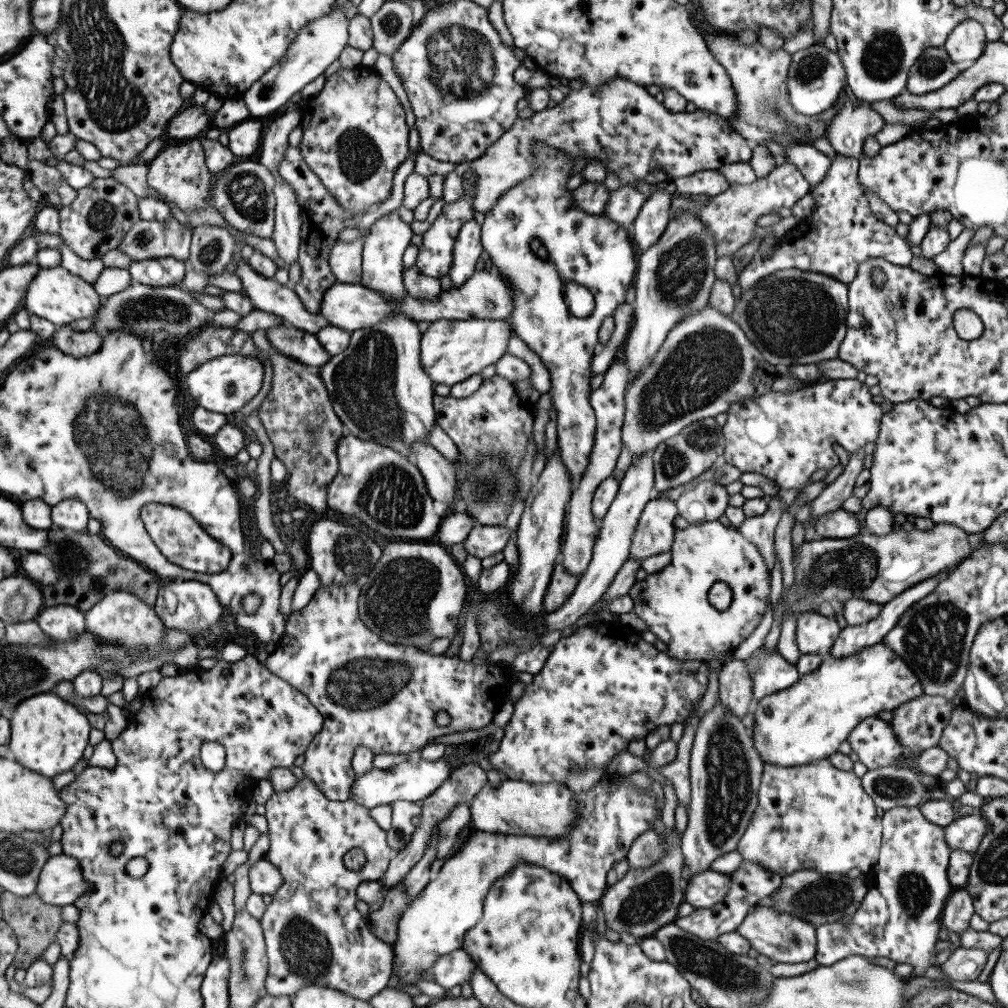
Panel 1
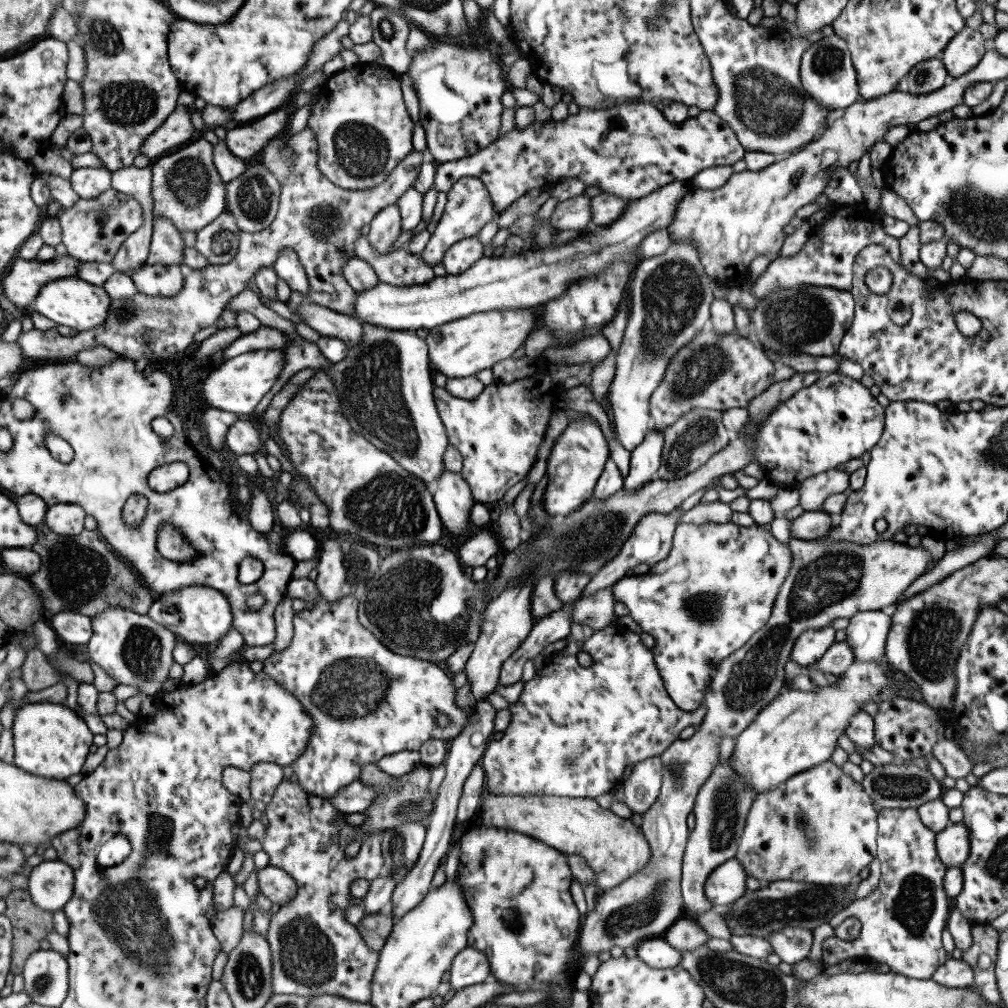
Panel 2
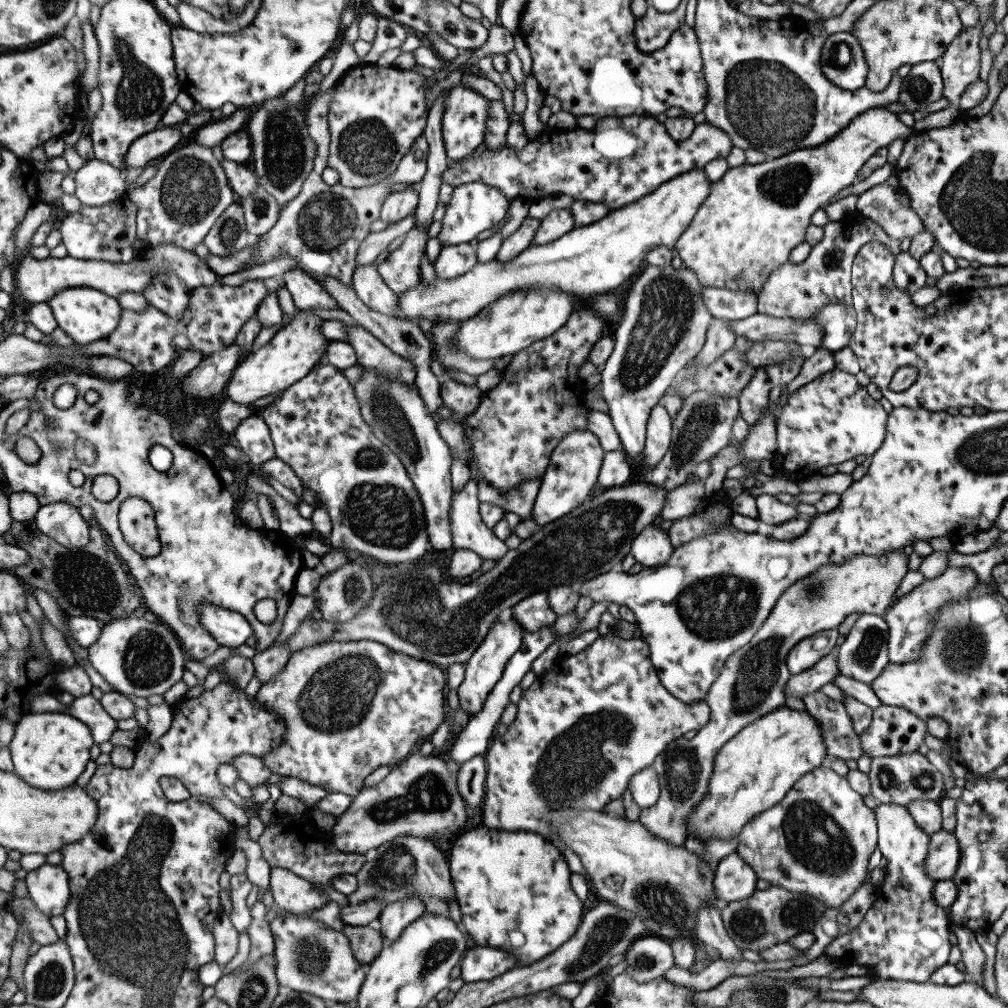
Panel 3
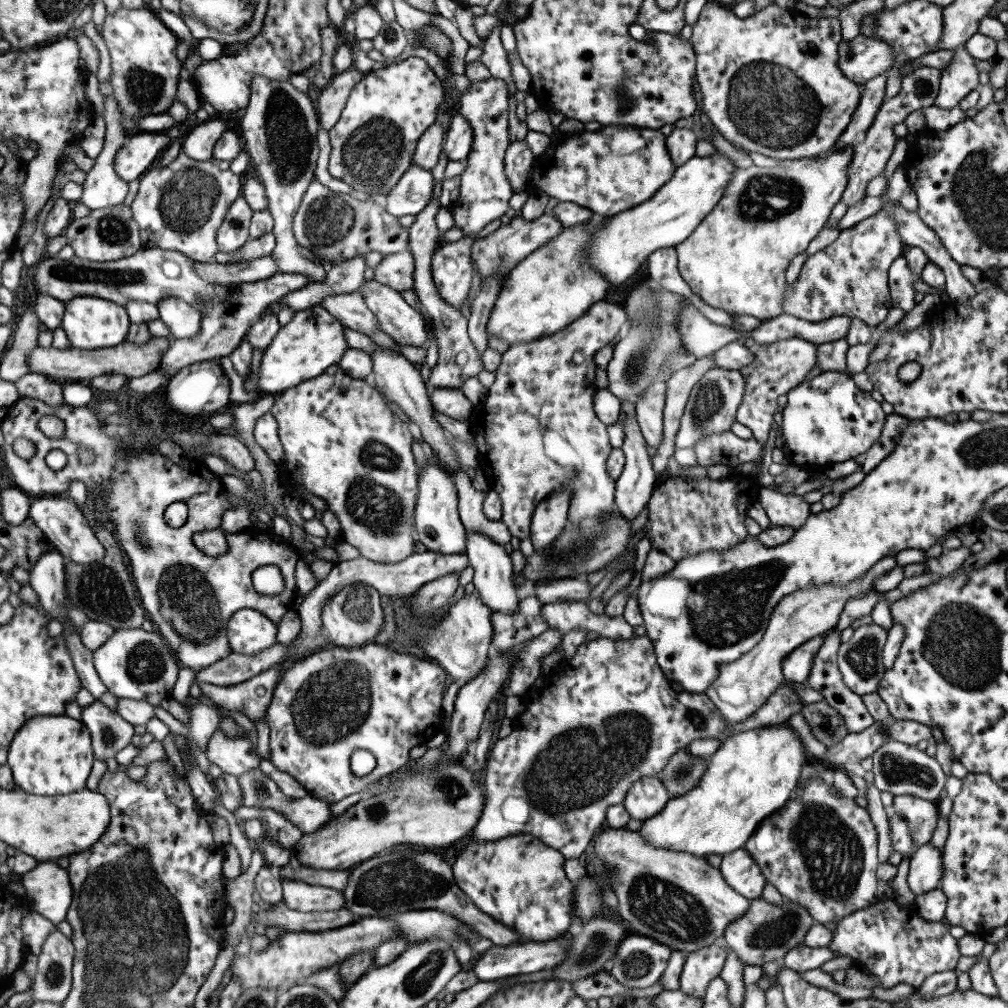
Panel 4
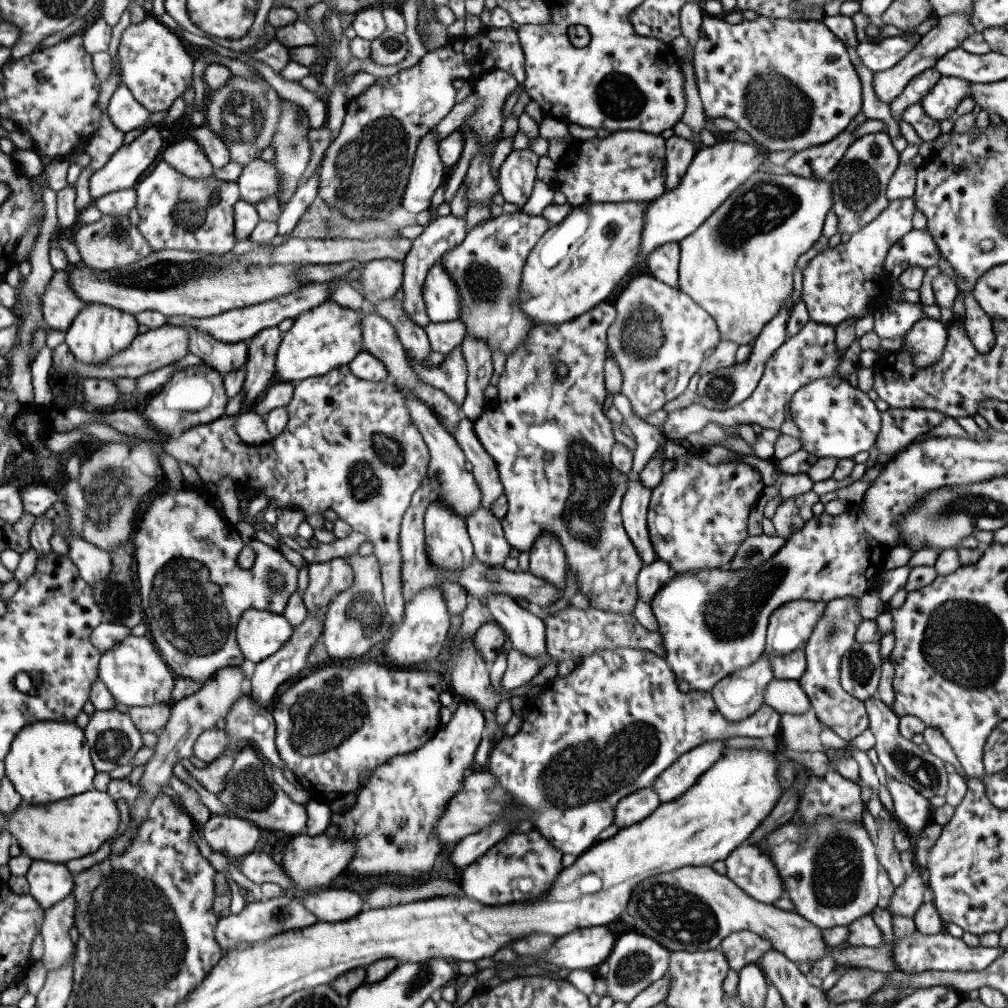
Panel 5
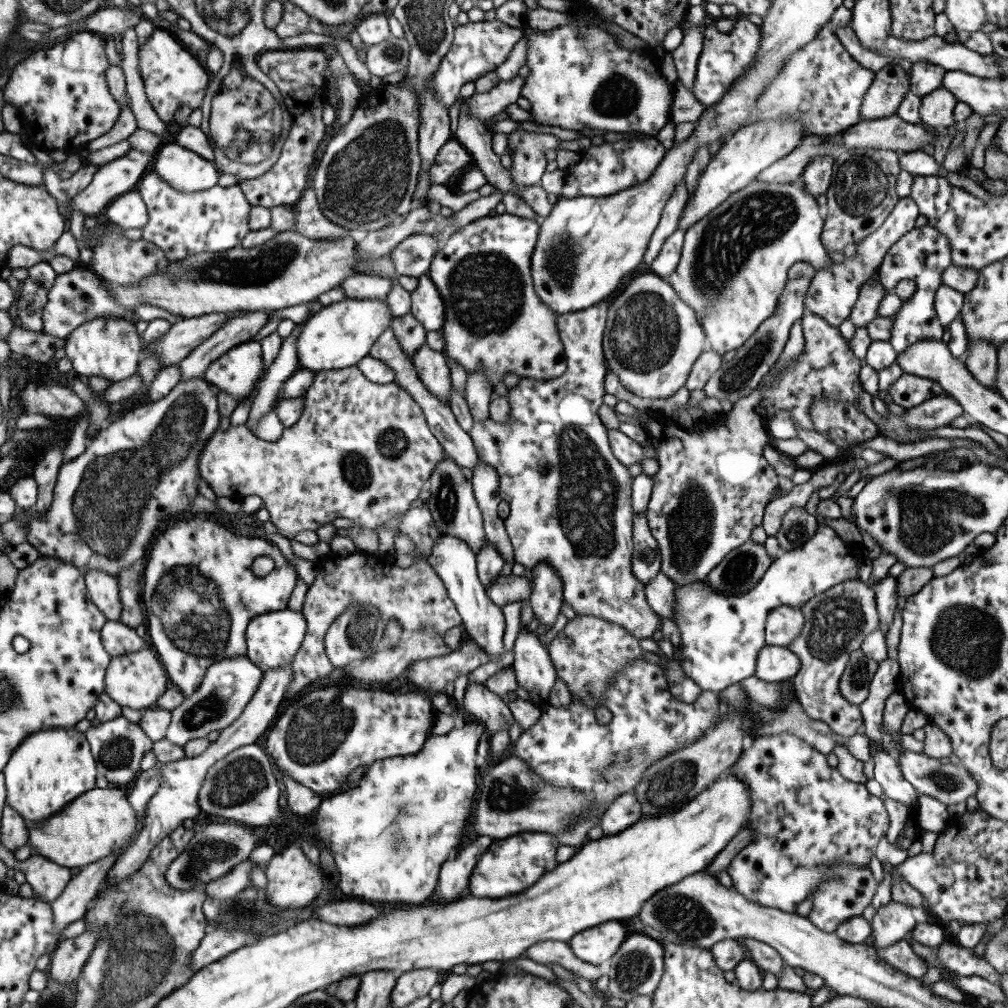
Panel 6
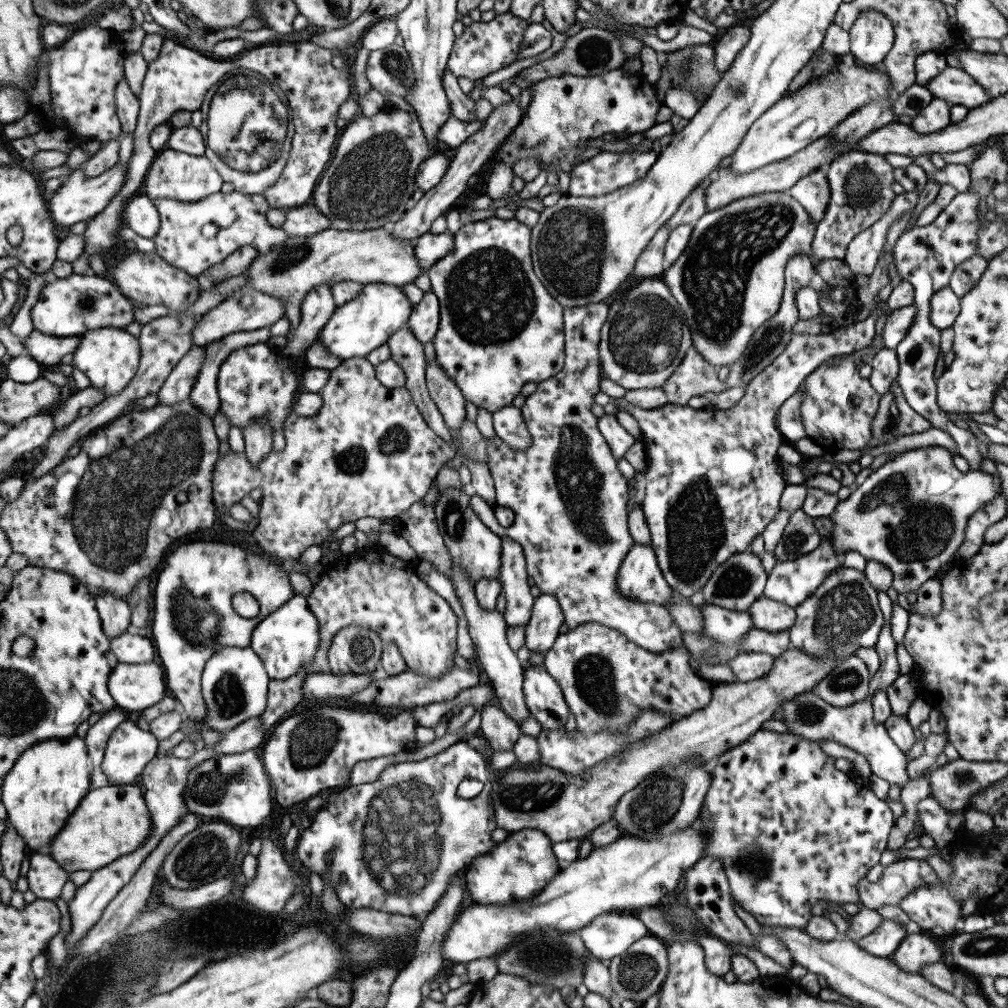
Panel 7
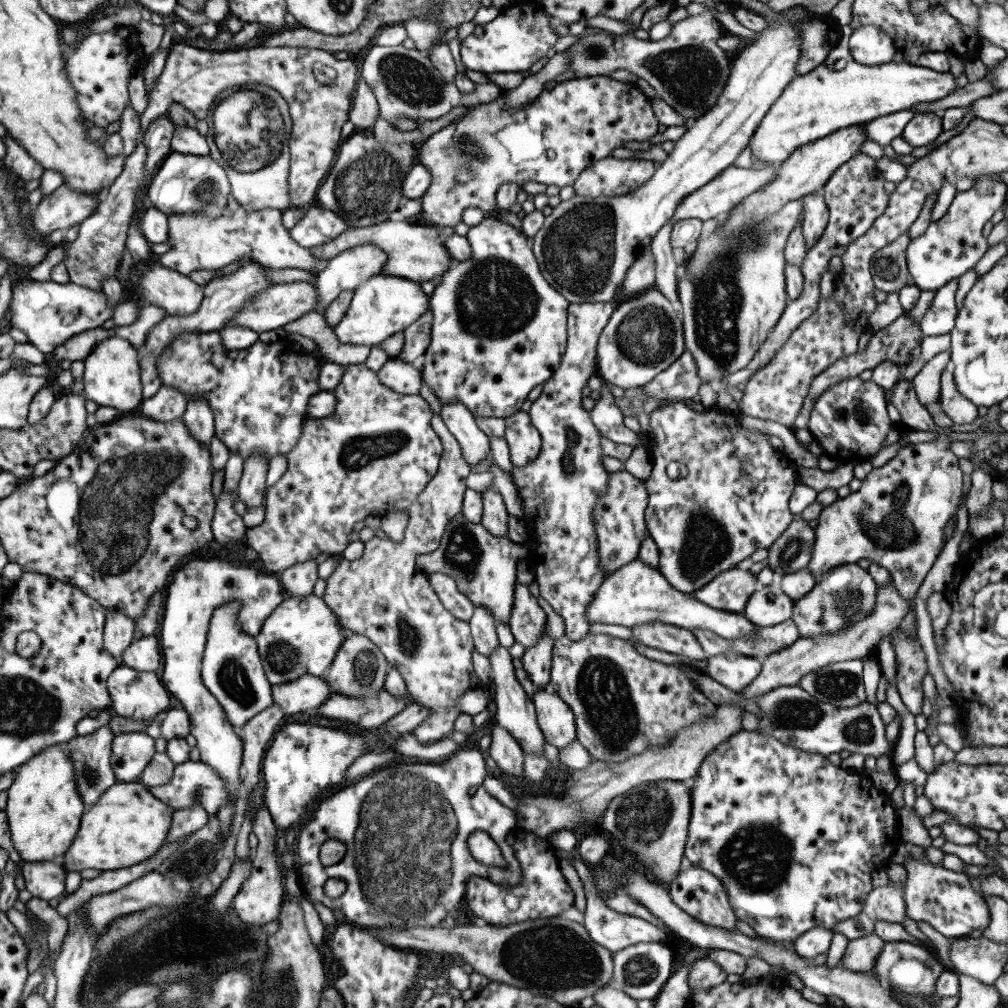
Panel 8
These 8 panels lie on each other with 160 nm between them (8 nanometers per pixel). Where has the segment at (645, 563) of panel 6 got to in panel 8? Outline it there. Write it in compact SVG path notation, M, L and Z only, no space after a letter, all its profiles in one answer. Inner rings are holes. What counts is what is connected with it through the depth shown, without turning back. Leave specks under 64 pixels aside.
M638 558L605 576L598 587L597 592L593 594L593 600L586 608L589 625L593 622L601 622L601 624L617 624L632 628L646 622L660 622L690 631L704 628L726 640L750 638L758 630L758 627L749 622L743 613L730 613L711 608L697 601L692 594L674 590L658 569L643 564Z

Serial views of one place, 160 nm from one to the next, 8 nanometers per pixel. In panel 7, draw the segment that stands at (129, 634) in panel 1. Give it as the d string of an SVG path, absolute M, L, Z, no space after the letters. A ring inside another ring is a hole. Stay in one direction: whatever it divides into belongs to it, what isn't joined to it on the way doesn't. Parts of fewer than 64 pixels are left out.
M120 662L113 670L108 684L116 706L123 711L149 708L166 696L163 672L159 664Z

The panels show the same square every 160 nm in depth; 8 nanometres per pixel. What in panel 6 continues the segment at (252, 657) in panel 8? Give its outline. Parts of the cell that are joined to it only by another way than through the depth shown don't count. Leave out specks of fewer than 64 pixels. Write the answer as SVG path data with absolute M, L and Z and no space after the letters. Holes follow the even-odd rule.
M244 654L213 662L206 668L196 692L185 696L184 701L170 711L170 723L164 734L165 740L182 747L187 741L216 735L242 713L260 685L261 677L262 670Z

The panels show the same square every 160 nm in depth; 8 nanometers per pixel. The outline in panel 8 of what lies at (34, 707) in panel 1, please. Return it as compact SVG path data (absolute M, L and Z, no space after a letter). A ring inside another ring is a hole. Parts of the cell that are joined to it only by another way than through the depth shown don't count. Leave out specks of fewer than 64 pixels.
M64 743L49 746L17 769L15 782L8 790L6 813L8 814L8 824L11 826L13 843L15 843L17 852L21 854L22 863L52 861L57 856L62 857L67 850L72 848L86 810L78 786L74 762L67 754Z

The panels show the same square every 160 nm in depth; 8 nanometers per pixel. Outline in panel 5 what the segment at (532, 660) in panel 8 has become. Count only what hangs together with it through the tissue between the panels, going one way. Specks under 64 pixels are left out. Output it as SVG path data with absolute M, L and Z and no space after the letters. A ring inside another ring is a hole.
M542 532L532 544L528 557L529 573L545 582L550 582L557 589L565 588L565 555L556 536L553 536L550 532Z

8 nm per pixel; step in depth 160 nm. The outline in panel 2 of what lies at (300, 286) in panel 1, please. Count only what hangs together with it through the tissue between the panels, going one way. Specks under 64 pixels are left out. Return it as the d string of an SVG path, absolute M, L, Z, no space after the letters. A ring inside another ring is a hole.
M309 125L303 130L288 137L288 158L292 162L292 169L286 176L280 187L278 196L278 209L272 220L272 224L263 230L248 233L239 233L239 244L235 256L227 264L211 265L203 268L192 269L183 279L182 287L175 296L147 296L138 291L133 298L112 298L112 306L109 308L109 317L103 325L97 329L78 332L73 338L61 336L56 329L41 331L33 328L28 332L21 332L17 338L17 346L21 346L23 354L31 359L42 359L46 362L69 362L77 357L77 353L89 350L97 345L105 346L116 354L133 359L133 361L158 362L165 360L173 353L183 352L193 343L193 334L216 323L225 304L239 294L247 286L248 279L262 267L272 266L282 248L292 250L306 272L309 281L309 290L305 299L311 303L322 306L332 312L351 317L353 315L354 298L356 292L342 275L342 268L348 258L354 257L354 242L361 236L359 230L364 224L369 224L378 210L389 206L413 184L418 175L421 163L426 159L424 152L411 149L403 160L400 160L391 172L373 188L363 190L345 190L335 186L325 175L317 170L317 141Z

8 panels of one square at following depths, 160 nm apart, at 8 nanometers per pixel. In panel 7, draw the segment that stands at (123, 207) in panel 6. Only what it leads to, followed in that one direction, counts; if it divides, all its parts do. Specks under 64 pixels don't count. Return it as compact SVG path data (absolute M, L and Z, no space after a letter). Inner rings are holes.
M136 195L126 203L125 223L137 236L153 238L159 228L159 215L155 205L144 195Z

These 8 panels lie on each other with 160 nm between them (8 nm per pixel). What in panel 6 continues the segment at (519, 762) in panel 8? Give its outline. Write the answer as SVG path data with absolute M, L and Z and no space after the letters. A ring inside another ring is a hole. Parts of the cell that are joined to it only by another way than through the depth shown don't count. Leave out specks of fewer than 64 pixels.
M483 683L467 684L462 702L463 711L465 711L466 717L471 717L480 722L484 726L484 729L490 732L491 735L498 730L508 731L511 726L516 726L514 718L506 703L503 702L500 696L487 690Z

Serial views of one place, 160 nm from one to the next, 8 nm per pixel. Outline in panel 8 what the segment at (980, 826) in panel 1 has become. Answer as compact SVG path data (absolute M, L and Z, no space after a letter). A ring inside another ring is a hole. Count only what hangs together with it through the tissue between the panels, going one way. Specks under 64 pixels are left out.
M873 934L848 940L843 955L840 958L840 966L851 972L867 972L872 970L876 956L879 954L885 940Z

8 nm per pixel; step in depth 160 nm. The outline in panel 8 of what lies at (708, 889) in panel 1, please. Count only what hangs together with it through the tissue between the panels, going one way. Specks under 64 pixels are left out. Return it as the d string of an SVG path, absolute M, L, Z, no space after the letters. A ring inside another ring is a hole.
M737 731L733 736L725 739L721 744L718 744L714 750L710 750L708 755L705 755L703 761L699 765L697 774L694 776L694 783L691 787L691 816L689 818L689 824L687 828L687 840L684 844L684 856L691 863L692 867L696 867L709 873L712 873L719 882L724 886L728 903L730 904L731 910L733 910L734 915L737 919L742 920L745 924L749 925L758 937L767 937L773 941L789 941L789 943L794 943L794 941L803 933L813 929L825 929L831 931L835 923L839 923L842 920L847 920L853 918L862 909L862 904L864 903L865 897L869 894L871 887L871 872L876 870L875 858L880 856L888 856L888 851L891 846L893 846L893 840L897 837L894 833L894 825L891 824L890 812L891 812L891 800L889 795L882 793L881 790L877 790L877 786L873 786L868 776L865 772L858 771L849 773L839 766L833 766L825 756L820 754L809 754L803 752L798 748L793 748L792 746L785 746L781 744L776 738L771 738L770 736L765 736L764 734L759 734L757 731Z

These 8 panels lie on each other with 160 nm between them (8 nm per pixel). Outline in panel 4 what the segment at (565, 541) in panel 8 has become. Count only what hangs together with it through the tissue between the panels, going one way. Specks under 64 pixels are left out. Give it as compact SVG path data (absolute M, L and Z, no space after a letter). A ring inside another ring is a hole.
M605 300L592 304L587 311L580 318L572 321L565 328L561 328L557 333L551 336L541 336L529 342L519 342L519 344L511 344L501 354L501 362L497 366L495 372L495 381L486 391L486 397L477 402L477 405L471 406L467 416L467 425L470 433L474 438L474 446L479 455L478 471L483 472L489 478L490 488L496 492L496 495L501 501L501 516L500 521L507 527L510 536L515 536L518 540L527 538L530 518L532 517L534 508L540 504L541 500L549 497L554 490L558 490L560 486L568 488L570 499L568 500L567 518L568 522L578 524L584 518L599 518L602 514L612 514L612 504L614 504L614 490L615 481L608 475L606 471L606 461L612 450L609 444L609 437L607 436L606 426L597 418L594 411L593 395L597 392L598 388L595 386L595 369L594 362L595 354L603 348L603 346L613 344L623 329L626 323L626 314L622 306L615 306L615 304L607 304Z

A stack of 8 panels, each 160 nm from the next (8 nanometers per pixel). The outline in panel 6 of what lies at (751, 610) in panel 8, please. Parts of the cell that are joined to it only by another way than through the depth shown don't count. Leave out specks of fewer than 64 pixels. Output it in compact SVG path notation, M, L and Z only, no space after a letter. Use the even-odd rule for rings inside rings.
M776 606L766 614L764 641L767 645L786 647L799 634L804 618L800 607Z

